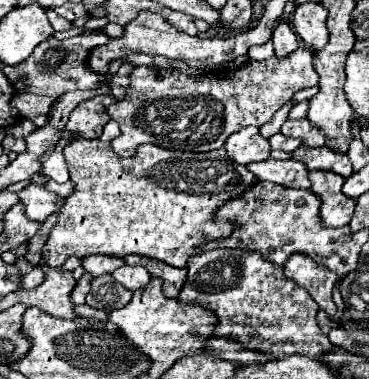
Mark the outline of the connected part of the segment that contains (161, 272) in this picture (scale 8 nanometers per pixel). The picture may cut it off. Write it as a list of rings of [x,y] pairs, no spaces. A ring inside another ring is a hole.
[[[147,258],[143,262],[145,262],[147,270],[151,272],[151,276],[157,276],[157,278],[165,280],[165,286],[163,286],[165,294],[169,294],[169,298],[175,298],[179,294],[179,290],[183,288],[183,284],[185,284],[187,268],[171,268],[169,264],[163,264],[163,262],[161,262],[161,268],[157,268],[159,262],[147,260]]]

